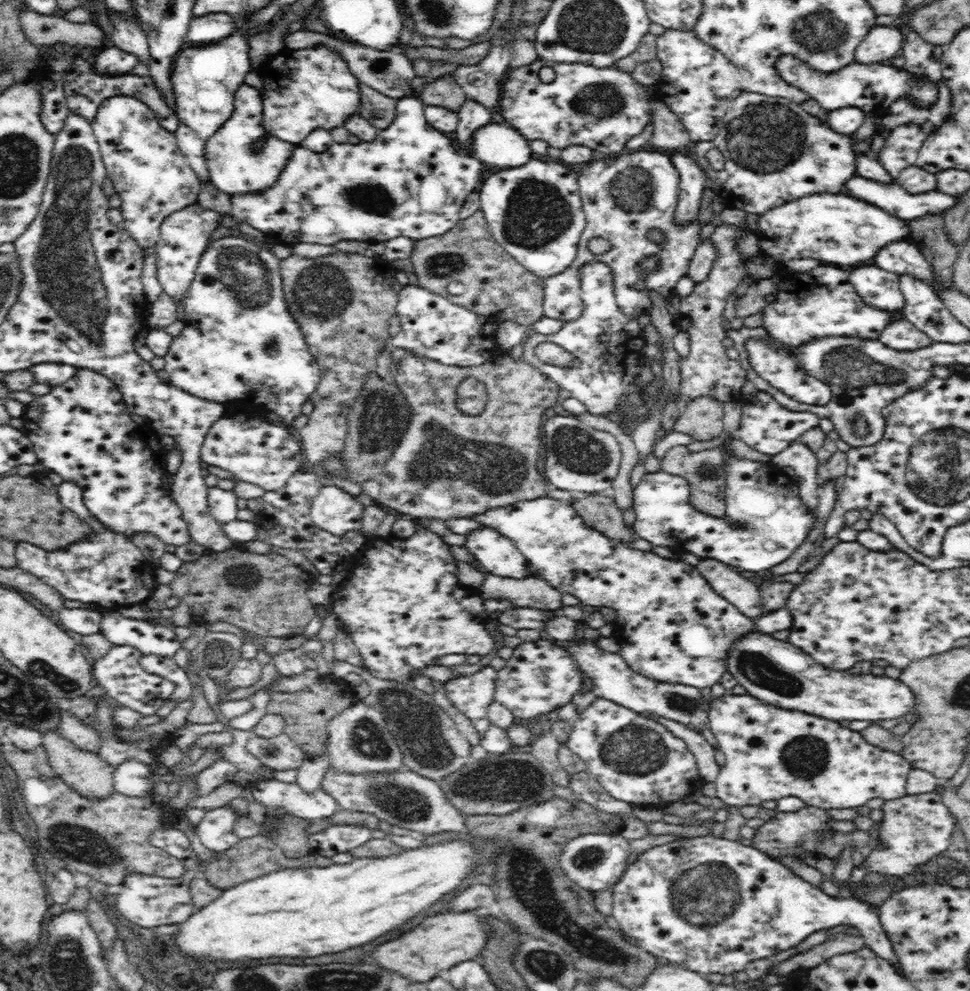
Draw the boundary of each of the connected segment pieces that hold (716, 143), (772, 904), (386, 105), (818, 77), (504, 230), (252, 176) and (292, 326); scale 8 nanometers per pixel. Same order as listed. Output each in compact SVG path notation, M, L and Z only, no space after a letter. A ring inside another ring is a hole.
M742 91L729 104L723 121L724 126L714 140L695 142L689 152L706 176L714 180L711 190L717 193L724 209L737 209L760 216L802 196L816 192L840 192L850 176L856 176L857 154L852 150L852 139L840 136L826 122L810 116L794 101ZM712 148L718 148L725 158L724 169L720 172L713 170L706 159L708 150Z
M712 834L706 835L706 836L699 836L699 837L682 837L678 840L674 840L672 842L669 842L668 844L661 844L660 846L655 846L654 848L650 848L650 850L647 850L646 852L643 852L642 854L639 854L637 859L630 865L626 866L625 871L623 872L622 878L616 883L613 884L610 888L610 891L613 896L613 906L612 906L612 914L611 916L614 916L616 920L618 921L618 924L621 928L621 933L627 935L628 937L631 937L633 941L635 942L634 945L640 947L642 950L645 950L646 952L649 952L650 954L660 957L660 958L666 958L666 960L670 960L673 964L676 965L682 965L686 967L687 969L690 969L691 971L698 972L701 975L708 975L712 974L712 972L716 972L716 974L732 974L733 972L740 972L741 970L744 970L744 967L747 966L748 963L751 963L753 960L760 960L760 959L766 959L770 958L770 956L774 956L774 954L778 954L778 952L782 952L782 950L788 950L788 948L792 948L792 946L796 946L797 944L800 944L800 942L806 940L812 933L818 932L820 930L828 930L831 928L834 928L835 926L840 926L840 924L846 924L846 926L856 928L859 931L860 936L865 940L865 946L872 949L878 956L886 959L886 961L890 961L896 969L900 970L900 974L904 975L903 972L901 972L901 968L899 968L899 962L897 954L894 952L894 949L892 948L892 943L890 939L888 939L888 934L884 931L883 926L881 925L880 919L879 919L879 910L875 905L865 903L864 901L860 901L858 899L854 898L844 898L839 899L838 897L832 897L822 891L822 889L813 886L812 884L808 883L806 880L803 880L800 876L796 875L793 871L788 869L784 864L780 863L780 861L776 861L776 859L772 859L772 857L764 854L764 852L759 851L758 849L752 847L752 846L745 846L742 845L739 840L732 841L725 839L724 837L718 838Z
M359 82L360 114L378 130L388 128L396 116L396 99Z
M784 55L776 60L774 67L786 83L802 88L802 91L808 93L814 100L818 100L818 104L828 111L852 106L861 108L866 114L879 114L899 98L908 97L916 105L924 107L936 102L938 96L938 87L933 80L919 78L919 76L915 78L913 74L908 74L903 68L898 69L893 65L883 65L882 63L856 64L852 62L844 68L840 68L838 72L818 72L799 58Z
M539 157L520 168L494 172L479 192L481 211L493 240L540 278L554 276L573 263L587 227L576 169L546 160L542 162Z
M246 83L238 87L238 95L234 100L234 112L226 122L207 140L205 144L206 167L210 172L209 180L221 193L230 194L253 194L273 188L280 174L287 168L288 160L292 156L292 150L296 145L288 143L274 135L268 135L262 125L262 97L260 90ZM258 141L264 141L264 148L255 148Z
M227 236L210 242L183 300L185 332L173 338L164 357L163 369L168 372L169 384L212 402L223 403L244 396L250 398L266 394L267 410L280 417L279 424L292 429L292 422L302 414L302 404L319 387L320 369L300 331L300 325L289 312L283 296L279 264L280 260L274 258L274 254L263 244L253 244L240 236Z

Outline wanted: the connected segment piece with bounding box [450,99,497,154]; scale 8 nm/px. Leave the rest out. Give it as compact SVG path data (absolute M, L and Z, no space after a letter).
M472 99L464 101L464 104L457 110L458 113L458 126L456 130L450 135L451 139L456 143L460 153L467 154L472 134L486 126L486 124L497 119L492 115L492 112L479 102Z

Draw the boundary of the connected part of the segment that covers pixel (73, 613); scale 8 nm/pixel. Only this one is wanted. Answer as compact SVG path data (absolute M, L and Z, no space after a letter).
M62 607L55 612L54 618L68 632L89 635L100 633L101 615L92 609Z

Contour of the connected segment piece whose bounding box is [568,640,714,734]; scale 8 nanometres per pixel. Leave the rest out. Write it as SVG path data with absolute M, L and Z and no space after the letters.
M591 640L582 643L573 642L573 644L568 651L578 668L594 683L597 698L604 698L643 715L651 714L652 717L656 715L665 720L680 722L698 734L710 728L709 706L714 698L704 700L700 689L684 684L664 684L648 679L634 672L619 653L605 652Z

